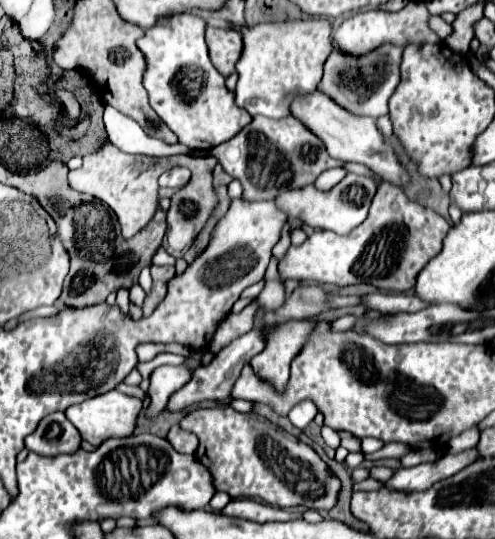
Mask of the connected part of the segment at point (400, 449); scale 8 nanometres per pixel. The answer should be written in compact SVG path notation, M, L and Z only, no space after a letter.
M386 443L374 454L364 454L366 460L379 460L386 458L397 458L400 459L402 456L406 455L410 451L410 448L402 443Z

